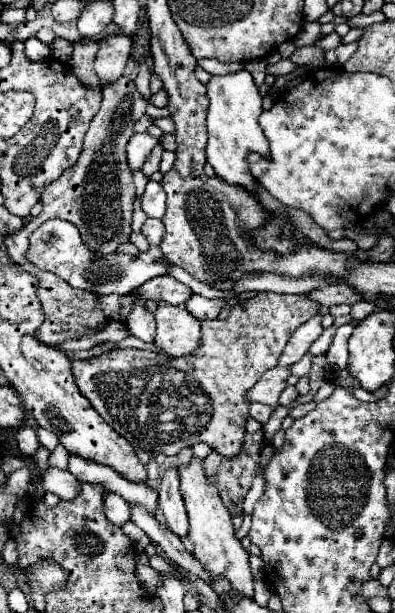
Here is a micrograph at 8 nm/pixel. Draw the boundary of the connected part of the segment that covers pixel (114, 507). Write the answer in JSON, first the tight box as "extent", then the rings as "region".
{"extent":[103,490,129,526],"region":[[[109,490],[103,492],[103,504],[105,504],[105,516],[115,526],[123,526],[129,522],[129,502],[125,502],[119,494],[113,494]]]}

